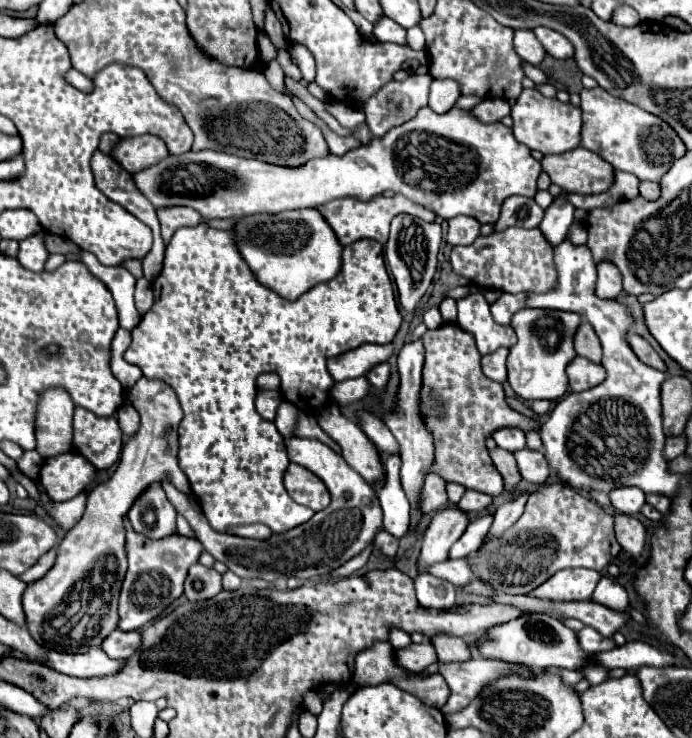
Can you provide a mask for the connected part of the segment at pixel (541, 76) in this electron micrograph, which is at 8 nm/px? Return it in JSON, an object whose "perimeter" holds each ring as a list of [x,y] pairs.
{"perimeter":[[[524,63],[523,69],[525,75],[531,80],[533,80],[535,84],[544,84],[548,82],[547,76],[538,67],[533,66],[529,63]]]}

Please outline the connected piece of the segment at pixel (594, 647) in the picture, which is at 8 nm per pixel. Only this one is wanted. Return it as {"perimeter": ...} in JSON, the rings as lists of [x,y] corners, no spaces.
{"perimeter":[[[585,626],[581,632],[579,632],[579,644],[583,646],[583,650],[589,650],[593,654],[599,654],[599,652],[605,652],[605,650],[613,650],[617,644],[613,638],[605,638],[601,636],[595,628],[591,626]]]}

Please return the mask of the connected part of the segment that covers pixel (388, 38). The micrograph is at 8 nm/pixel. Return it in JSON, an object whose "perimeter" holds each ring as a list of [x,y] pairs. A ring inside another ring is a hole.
{"perimeter":[[[381,18],[375,24],[375,38],[379,42],[393,42],[393,44],[407,44],[405,40],[405,28],[401,28],[397,22],[393,22],[391,18]]]}

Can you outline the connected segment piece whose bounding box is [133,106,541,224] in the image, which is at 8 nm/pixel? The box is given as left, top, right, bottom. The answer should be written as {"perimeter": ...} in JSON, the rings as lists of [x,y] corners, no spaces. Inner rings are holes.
{"perimeter":[[[429,106],[421,108],[417,116],[397,128],[393,128],[385,138],[373,138],[369,146],[347,152],[345,156],[315,158],[299,168],[281,168],[261,160],[239,158],[225,152],[201,150],[185,152],[181,156],[169,154],[155,166],[139,170],[133,174],[133,182],[139,192],[155,206],[189,206],[195,208],[203,218],[237,218],[249,214],[279,214],[283,210],[313,208],[335,198],[357,196],[359,200],[369,200],[371,196],[383,194],[385,190],[403,194],[421,206],[433,210],[437,216],[449,220],[459,214],[475,218],[479,224],[495,224],[499,210],[505,198],[509,196],[527,196],[535,198],[537,178],[541,174],[541,164],[531,156],[531,150],[515,140],[513,130],[501,122],[479,122],[469,110],[453,108],[447,114],[435,114]]]}

